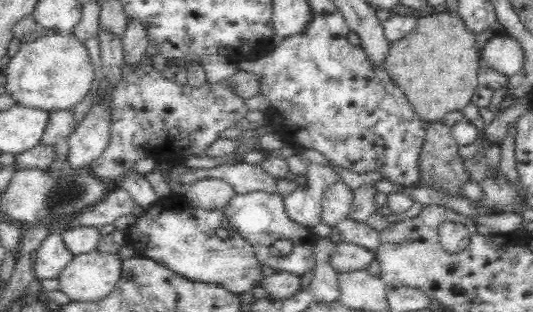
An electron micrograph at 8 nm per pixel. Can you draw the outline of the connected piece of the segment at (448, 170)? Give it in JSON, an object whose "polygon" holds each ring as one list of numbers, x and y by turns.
{"polygon":[[443,121,429,123,425,134,424,144,418,152,418,181,420,186,430,186,442,195,462,197,462,189,469,182,469,174,466,172,463,158,458,152,459,144,454,140,451,128,444,125]]}

